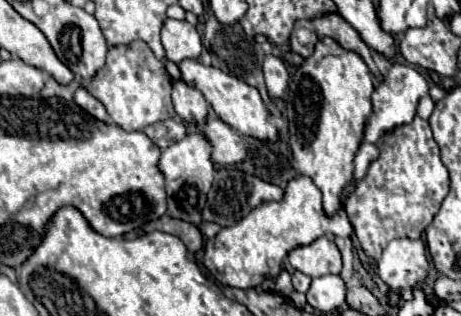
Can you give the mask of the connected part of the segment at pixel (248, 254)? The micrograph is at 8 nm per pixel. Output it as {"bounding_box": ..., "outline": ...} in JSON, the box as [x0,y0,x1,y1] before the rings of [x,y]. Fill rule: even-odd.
{"bounding_box":[203,176,353,288],"outline":[[[299,176],[287,184],[283,200],[257,206],[235,226],[225,226],[213,240],[207,240],[203,266],[217,282],[225,286],[255,288],[265,278],[279,276],[279,270],[283,268],[283,262],[291,248],[311,244],[315,238],[327,232],[347,238],[353,232],[353,226],[345,210],[339,210],[333,218],[327,218],[323,214],[319,188],[309,176]]]}

